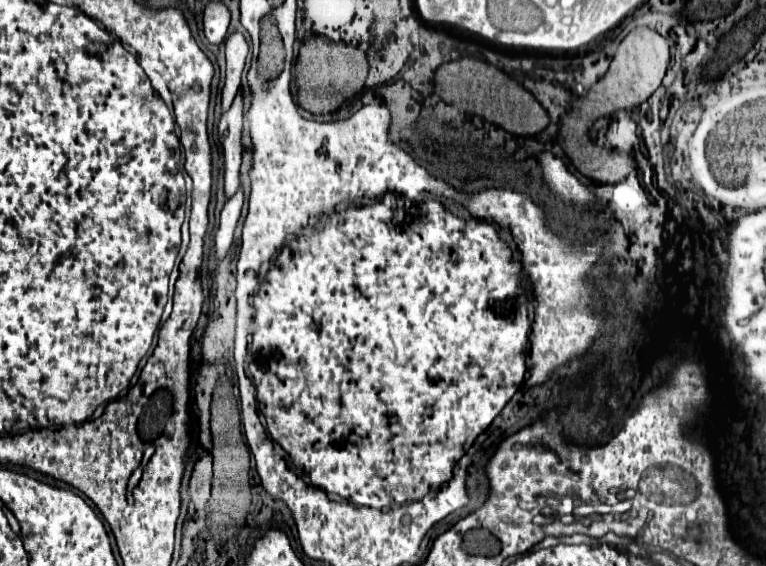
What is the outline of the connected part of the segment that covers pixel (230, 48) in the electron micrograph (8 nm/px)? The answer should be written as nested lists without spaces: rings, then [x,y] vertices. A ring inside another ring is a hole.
[[[230,34],[226,38],[226,82],[222,88],[222,112],[226,112],[240,88],[240,76],[248,54],[248,42],[242,34]]]

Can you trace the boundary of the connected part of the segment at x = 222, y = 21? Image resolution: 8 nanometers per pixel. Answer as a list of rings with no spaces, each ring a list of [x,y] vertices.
[[[210,2],[204,10],[204,36],[210,44],[222,44],[230,24],[230,12],[220,2]]]

